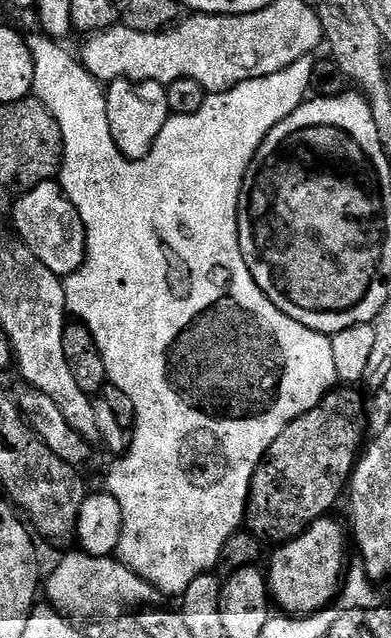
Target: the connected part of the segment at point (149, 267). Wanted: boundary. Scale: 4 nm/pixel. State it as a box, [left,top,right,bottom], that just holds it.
[25,34,339,597]

